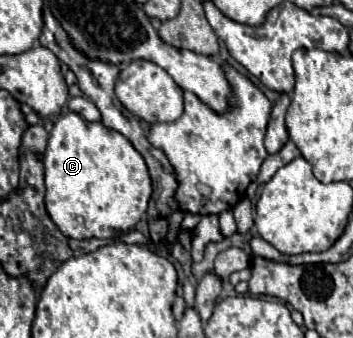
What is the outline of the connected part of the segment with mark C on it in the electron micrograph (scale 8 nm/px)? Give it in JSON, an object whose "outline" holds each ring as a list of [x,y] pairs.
{"outline":[[[69,111],[57,117],[47,149],[43,153],[45,163],[45,205],[65,237],[71,239],[111,239],[115,233],[125,233],[137,225],[137,221],[147,211],[147,203],[151,197],[151,179],[147,173],[147,165],[143,157],[135,151],[135,147],[121,133],[107,129],[103,123],[89,123],[81,115]]]}

